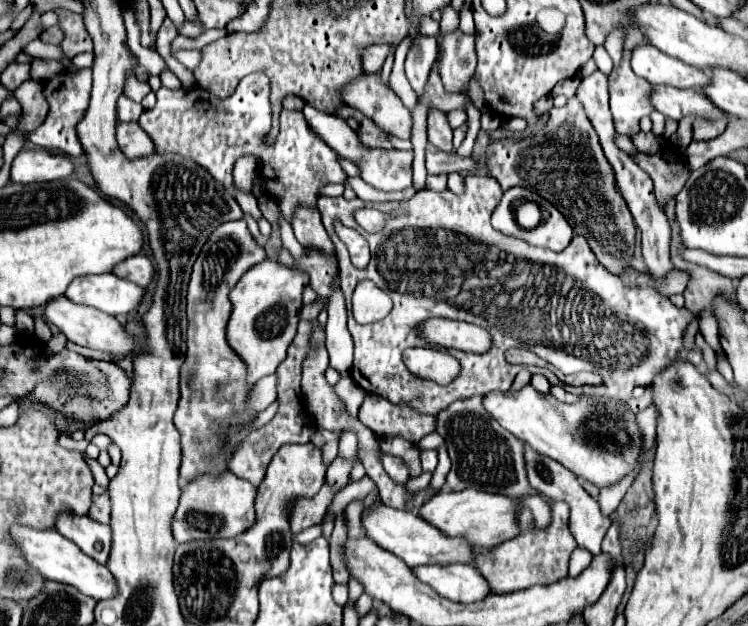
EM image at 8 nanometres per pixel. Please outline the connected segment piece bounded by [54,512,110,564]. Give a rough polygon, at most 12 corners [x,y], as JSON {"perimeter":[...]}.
{"perimeter":[[62,512],[54,528],[84,554],[106,564],[110,526]]}

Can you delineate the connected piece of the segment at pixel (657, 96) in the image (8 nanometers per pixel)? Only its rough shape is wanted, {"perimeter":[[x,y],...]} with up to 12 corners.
{"perimeter":[[652,86],[650,104],[672,120],[724,114],[700,90]]}

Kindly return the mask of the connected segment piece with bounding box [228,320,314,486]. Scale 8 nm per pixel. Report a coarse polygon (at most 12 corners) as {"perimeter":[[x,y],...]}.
{"perimeter":[[308,320],[298,322],[288,356],[276,370],[278,412],[252,430],[228,458],[228,470],[260,486],[284,444],[308,444],[300,370]]}

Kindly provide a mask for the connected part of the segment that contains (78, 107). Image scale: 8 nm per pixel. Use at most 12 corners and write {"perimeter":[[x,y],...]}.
{"perimeter":[[92,70],[44,82],[46,120],[26,138],[80,156],[76,124],[88,108]]}

